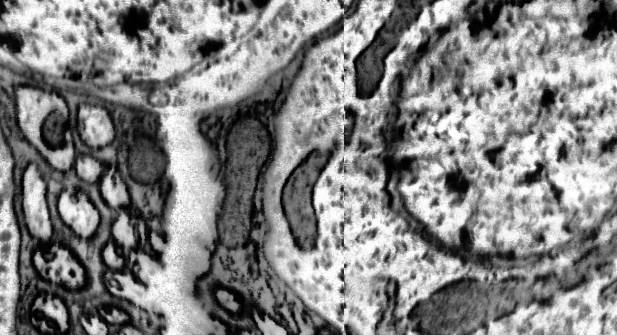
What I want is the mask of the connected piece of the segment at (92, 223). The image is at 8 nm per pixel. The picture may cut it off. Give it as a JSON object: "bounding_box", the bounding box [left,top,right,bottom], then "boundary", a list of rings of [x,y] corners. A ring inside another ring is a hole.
{"bounding_box":[58,190,100,236],"boundary":[[[64,190],[58,198],[58,212],[78,236],[92,236],[100,224],[100,214],[82,190]]]}

